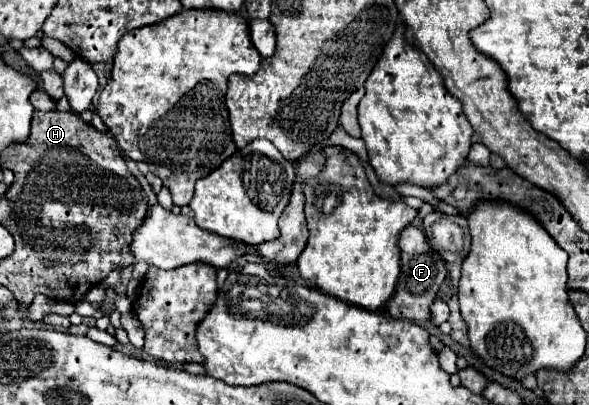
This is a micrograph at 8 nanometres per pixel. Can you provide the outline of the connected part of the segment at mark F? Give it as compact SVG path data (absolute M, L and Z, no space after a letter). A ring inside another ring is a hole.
M408 225L400 235L400 277L396 283L394 297L386 303L386 311L394 319L408 319L420 325L430 323L430 303L436 299L436 293L446 277L446 263L442 257L428 245L428 239L422 229Z

